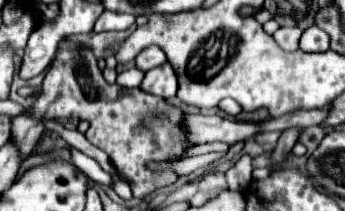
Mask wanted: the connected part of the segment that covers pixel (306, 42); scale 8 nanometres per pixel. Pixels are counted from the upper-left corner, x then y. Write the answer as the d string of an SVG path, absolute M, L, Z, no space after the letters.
M311 25L303 31L299 41L301 51L327 51L329 49L329 35L321 31L317 25Z

